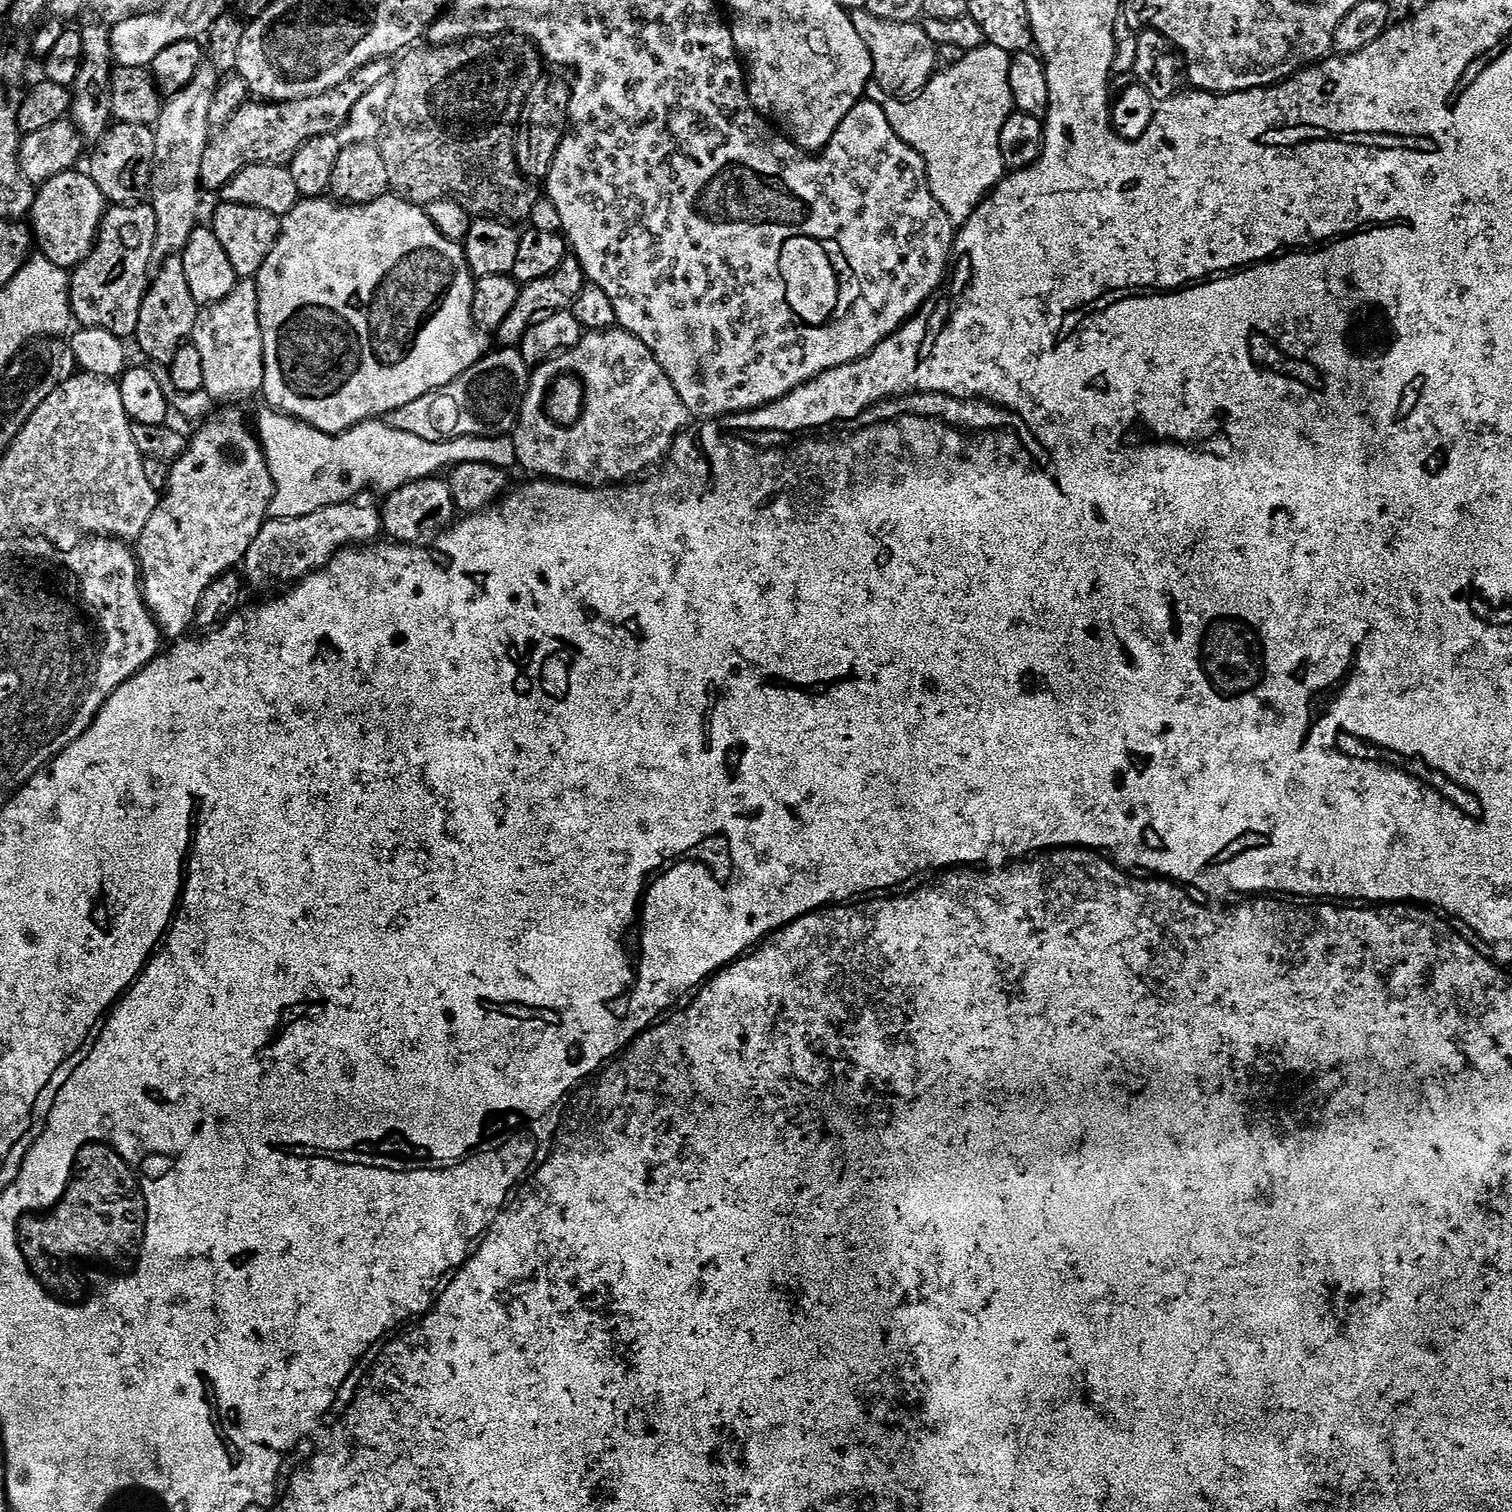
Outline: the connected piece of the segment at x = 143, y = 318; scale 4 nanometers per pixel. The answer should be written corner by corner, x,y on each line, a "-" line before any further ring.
183,255
167,256
165,260
159,261
149,286
144,291
142,310
138,314
134,343
140,347
141,354
149,356
153,365
171,365
174,354
183,344
189,343
201,307
194,294
190,294

